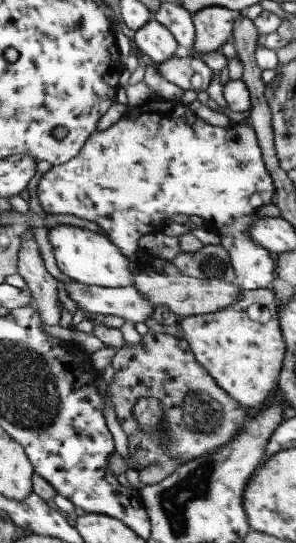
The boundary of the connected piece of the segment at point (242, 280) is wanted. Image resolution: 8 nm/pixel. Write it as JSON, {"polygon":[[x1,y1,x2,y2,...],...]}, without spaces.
{"polygon":[[154,99,144,105,144,111,140,115,140,107,134,106,134,109,120,117,120,119,113,123,109,128,105,130,96,131,89,137,89,141,81,149,81,153,76,158,71,159,69,162,51,167,45,174,42,175,39,185,37,186,37,195,39,203,43,208,43,211,48,213,61,213,62,215,74,215,88,221,94,221,118,247,124,251,124,254,128,257,134,255,134,251,139,248,139,239,143,235,152,233,161,233,164,231,167,219,170,219,172,215,196,215,202,218,203,224,214,230,219,234,219,244,226,247,226,251,230,252,234,269,237,273,236,281,233,284,244,290,255,289,270,289,274,288,273,283,277,281,277,256,268,251,265,247,261,246,261,243,254,241,249,235,249,229,253,226,254,222,257,222,259,217,256,211,262,207,262,205,276,204,276,186,274,186,274,178,267,170,266,162,263,156,262,148,259,144,259,139,254,128,244,120,234,121,230,120,230,123,225,127,218,127,216,125,210,125,206,123,204,119,201,119,184,103,180,100,166,100,166,99]]}

